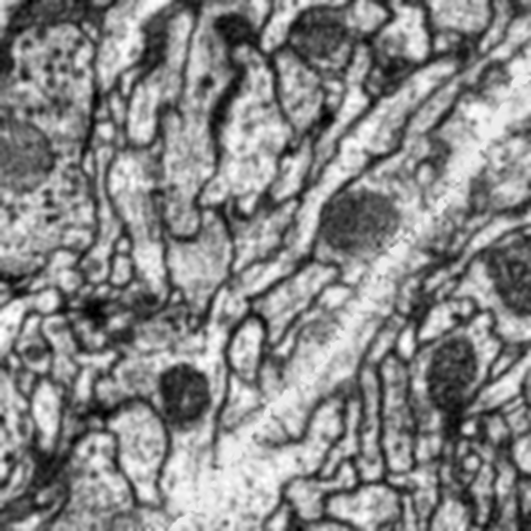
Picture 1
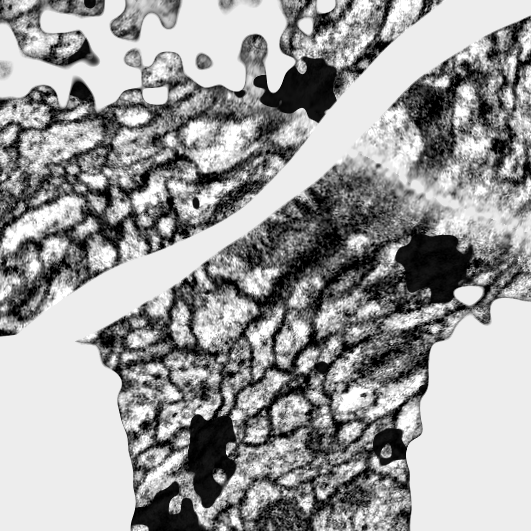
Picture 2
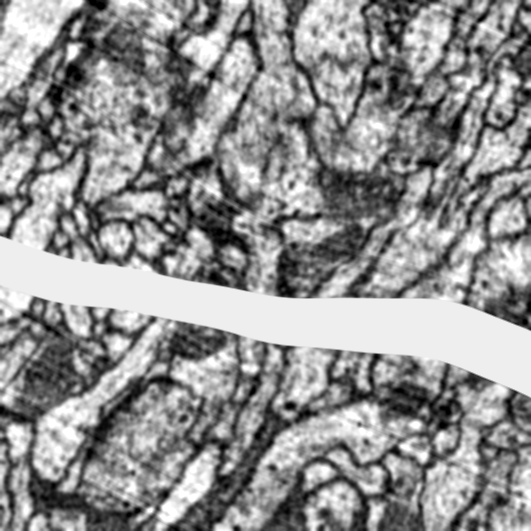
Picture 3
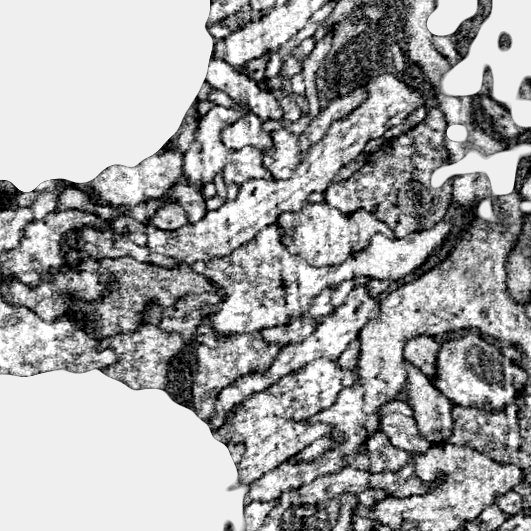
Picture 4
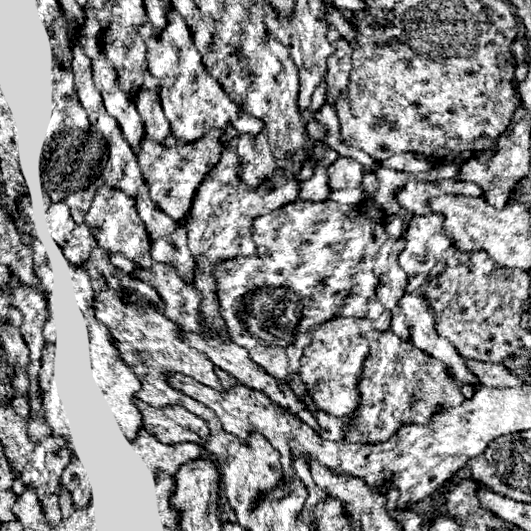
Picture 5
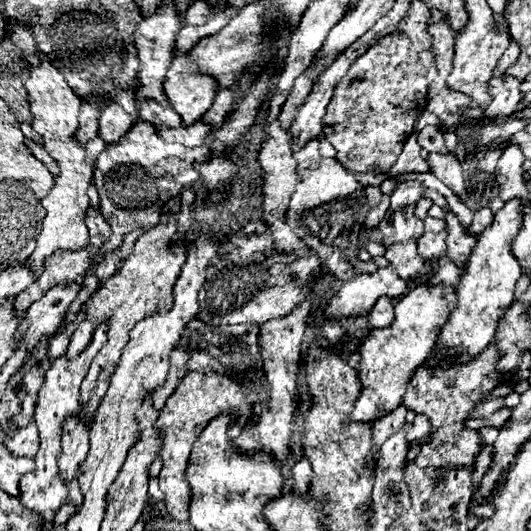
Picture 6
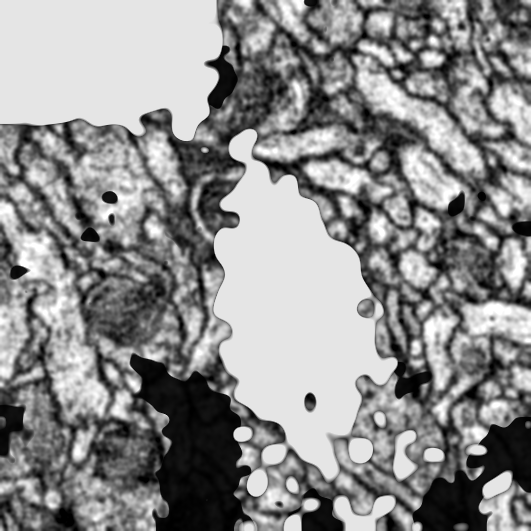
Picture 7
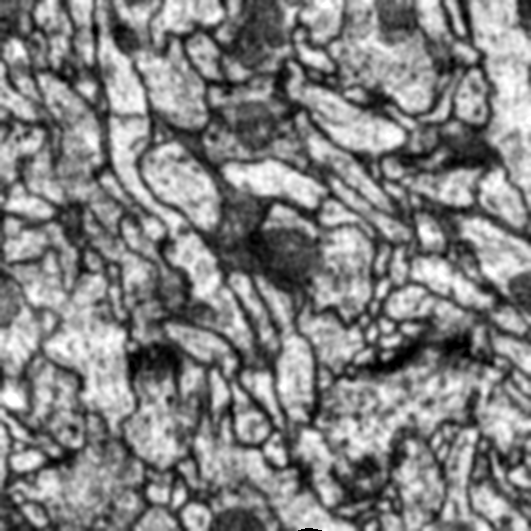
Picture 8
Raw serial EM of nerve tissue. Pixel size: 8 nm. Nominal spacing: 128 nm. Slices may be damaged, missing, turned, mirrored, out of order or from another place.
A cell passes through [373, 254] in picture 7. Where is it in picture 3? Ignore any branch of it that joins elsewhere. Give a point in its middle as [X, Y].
[117, 343]

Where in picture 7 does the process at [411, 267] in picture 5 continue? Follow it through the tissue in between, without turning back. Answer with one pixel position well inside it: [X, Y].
[427, 223]

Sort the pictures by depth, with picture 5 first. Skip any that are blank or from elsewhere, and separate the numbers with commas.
5, 1, 4, 3, 6, 7, 2, 8

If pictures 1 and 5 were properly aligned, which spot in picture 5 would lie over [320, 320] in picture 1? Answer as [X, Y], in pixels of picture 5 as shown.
[106, 262]

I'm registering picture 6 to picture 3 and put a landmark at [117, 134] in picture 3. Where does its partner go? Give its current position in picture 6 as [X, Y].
[463, 339]

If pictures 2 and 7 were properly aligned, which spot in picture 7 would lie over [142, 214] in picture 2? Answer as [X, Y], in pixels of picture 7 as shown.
[369, 250]

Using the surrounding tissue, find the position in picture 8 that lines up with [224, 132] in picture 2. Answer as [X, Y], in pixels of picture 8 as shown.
[313, 180]

